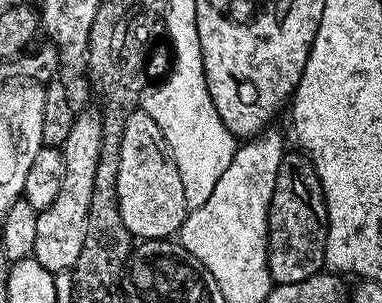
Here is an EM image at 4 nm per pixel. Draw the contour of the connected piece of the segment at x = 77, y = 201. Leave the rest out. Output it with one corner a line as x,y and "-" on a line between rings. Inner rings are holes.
85,108
73,117
73,129
67,134
67,142
60,147
63,154
63,186
59,198
37,213
35,222
35,246
32,259
39,262
51,273
69,272
77,267
77,259
87,238
88,210
91,209
91,196
94,193
95,174
103,162
101,148
106,147
105,126
100,111

